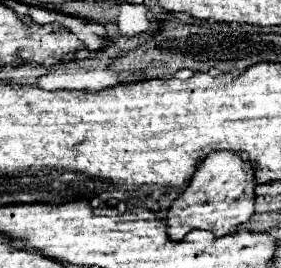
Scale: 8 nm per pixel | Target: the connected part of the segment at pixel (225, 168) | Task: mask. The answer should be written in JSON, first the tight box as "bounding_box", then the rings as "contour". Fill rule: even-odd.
{"bounding_box":[166,151,255,241],"contour":[[[215,151],[197,167],[189,189],[176,199],[166,217],[167,235],[179,241],[191,229],[205,229],[215,235],[227,235],[237,225],[247,223],[253,215],[255,203],[255,169],[245,153]]]}

